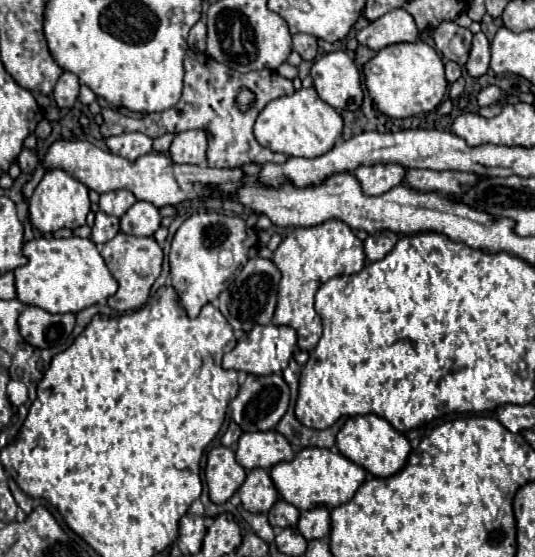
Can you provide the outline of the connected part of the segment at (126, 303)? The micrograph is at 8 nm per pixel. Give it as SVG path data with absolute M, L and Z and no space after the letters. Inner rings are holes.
M119 232L115 238L111 238L109 242L103 244L101 256L103 256L109 272L113 274L113 278L119 284L119 290L107 300L107 304L119 312L131 312L131 310L141 308L147 302L149 290L161 272L163 250L155 242L155 238L153 236L139 238L139 236L129 236L129 234Z

